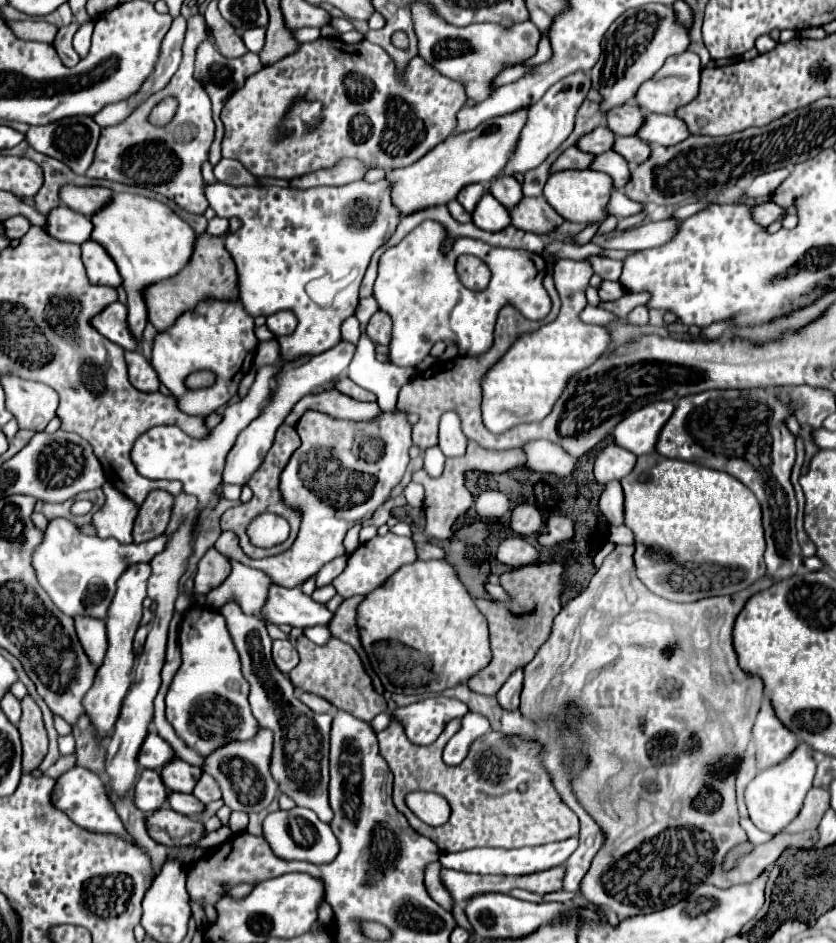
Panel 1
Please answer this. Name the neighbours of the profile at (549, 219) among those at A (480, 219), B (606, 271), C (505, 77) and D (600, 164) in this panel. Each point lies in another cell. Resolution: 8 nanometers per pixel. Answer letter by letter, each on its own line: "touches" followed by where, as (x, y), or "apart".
A: touches (510, 217)
B: apart
C: apart
D: apart

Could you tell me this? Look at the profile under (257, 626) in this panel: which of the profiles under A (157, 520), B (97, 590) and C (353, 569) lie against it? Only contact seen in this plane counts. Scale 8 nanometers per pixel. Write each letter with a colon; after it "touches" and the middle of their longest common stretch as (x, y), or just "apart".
A: apart
B: apart
C: apart

